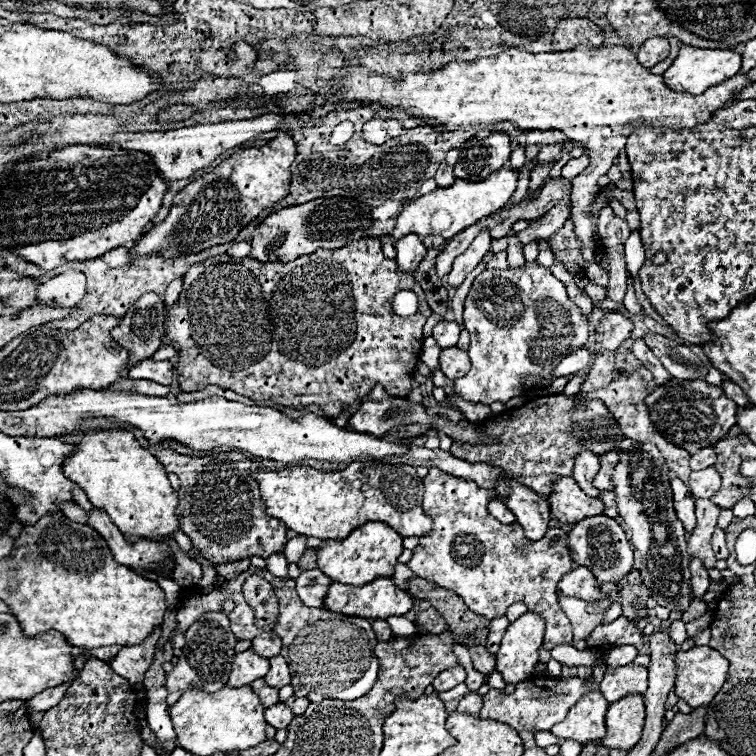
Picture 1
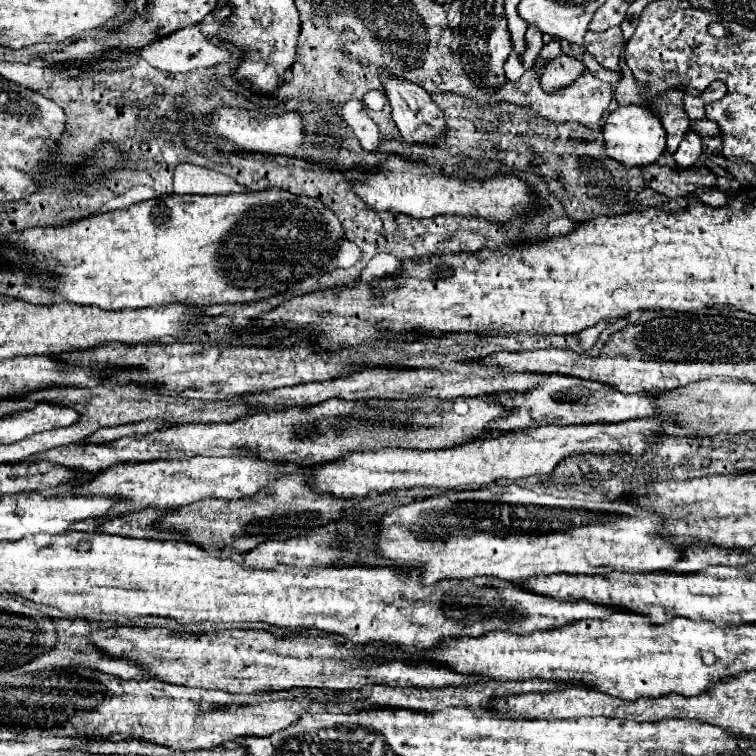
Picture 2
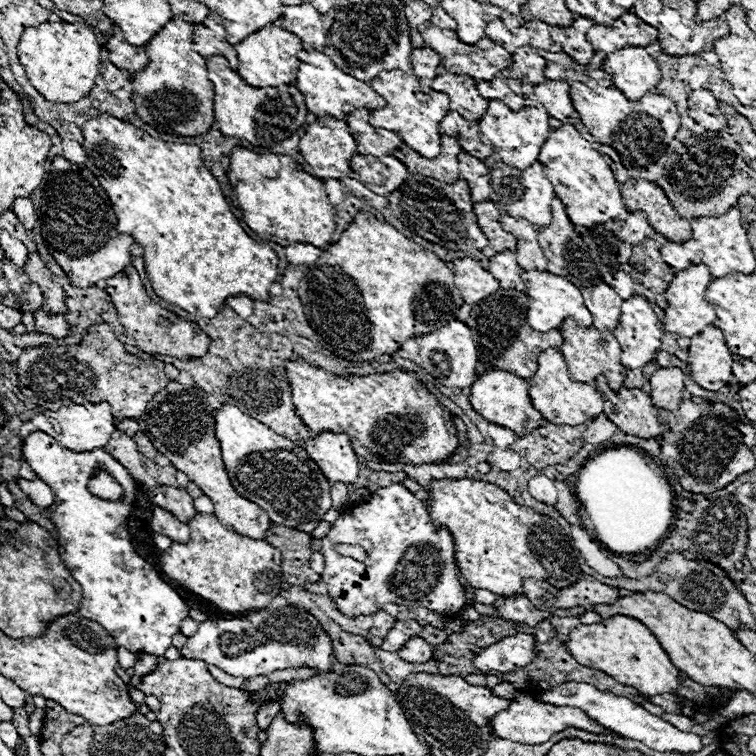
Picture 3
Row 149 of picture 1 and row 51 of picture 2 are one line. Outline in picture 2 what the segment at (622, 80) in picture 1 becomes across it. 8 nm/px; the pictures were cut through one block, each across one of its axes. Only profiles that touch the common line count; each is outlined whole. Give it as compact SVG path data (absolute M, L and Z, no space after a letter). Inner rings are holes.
M612 26L606 32L586 32L584 38L584 50L596 58L600 66L606 70L618 70L620 68L620 56L626 46L626 40L622 38L620 26Z

